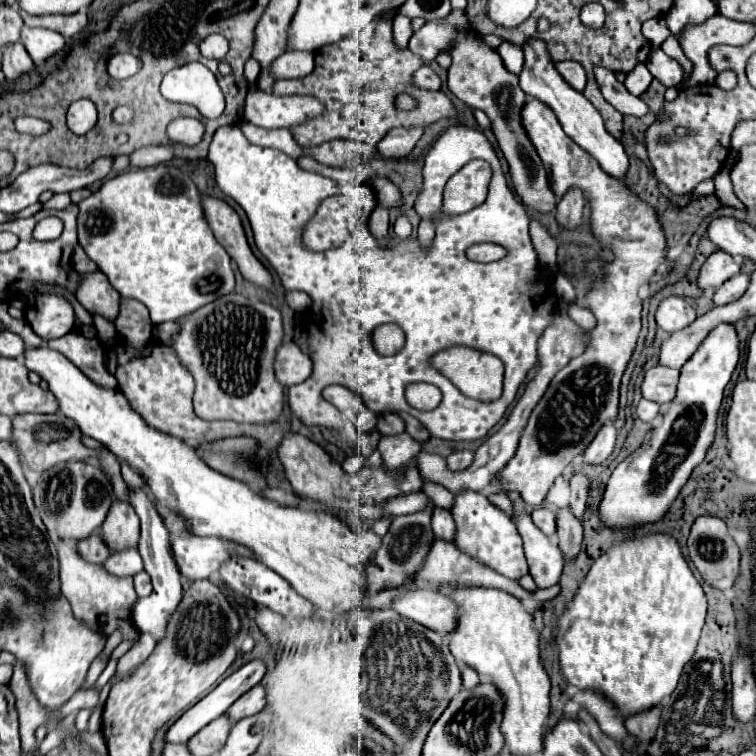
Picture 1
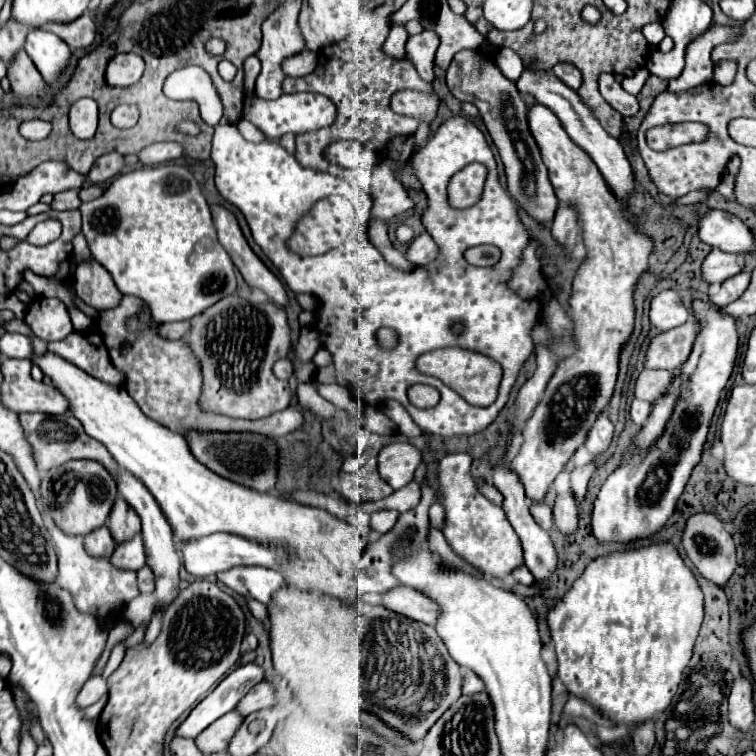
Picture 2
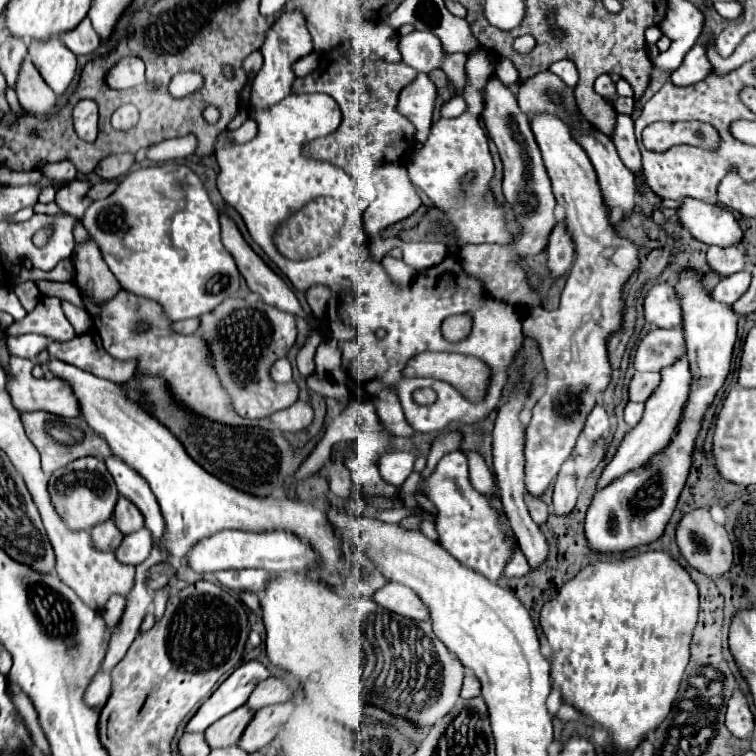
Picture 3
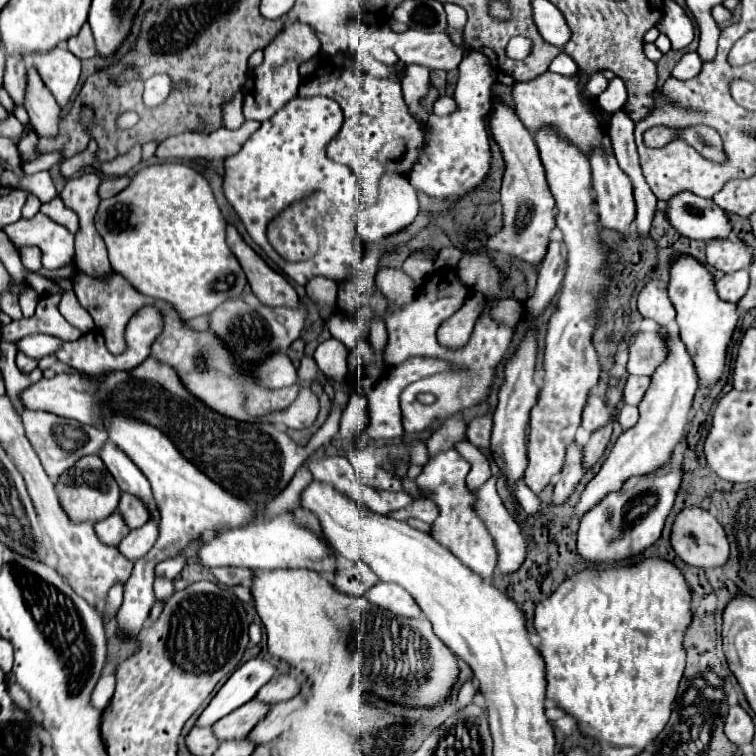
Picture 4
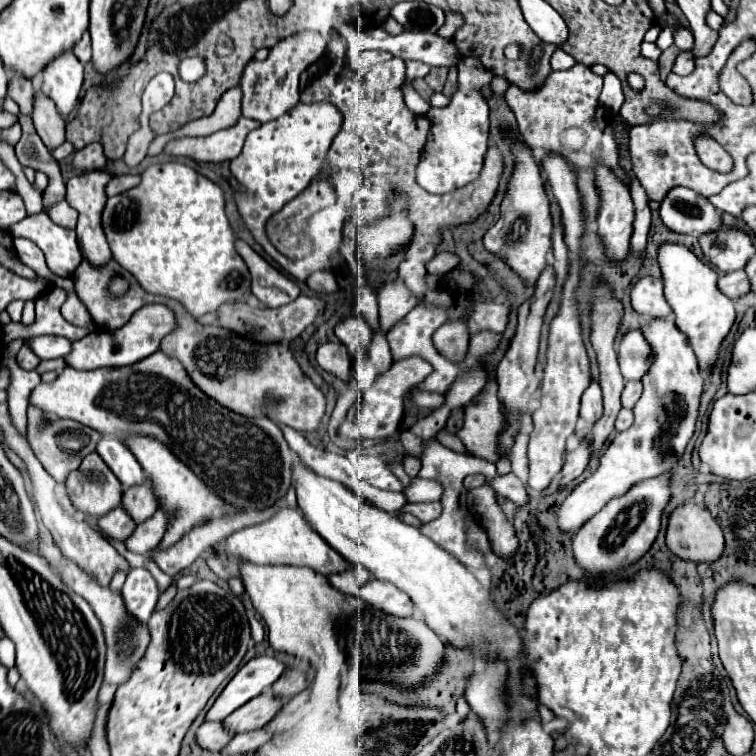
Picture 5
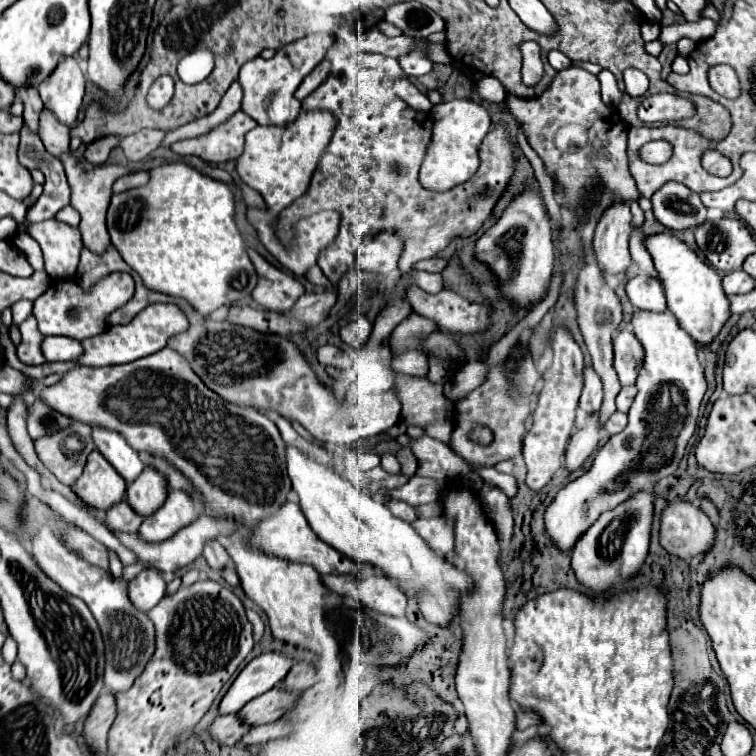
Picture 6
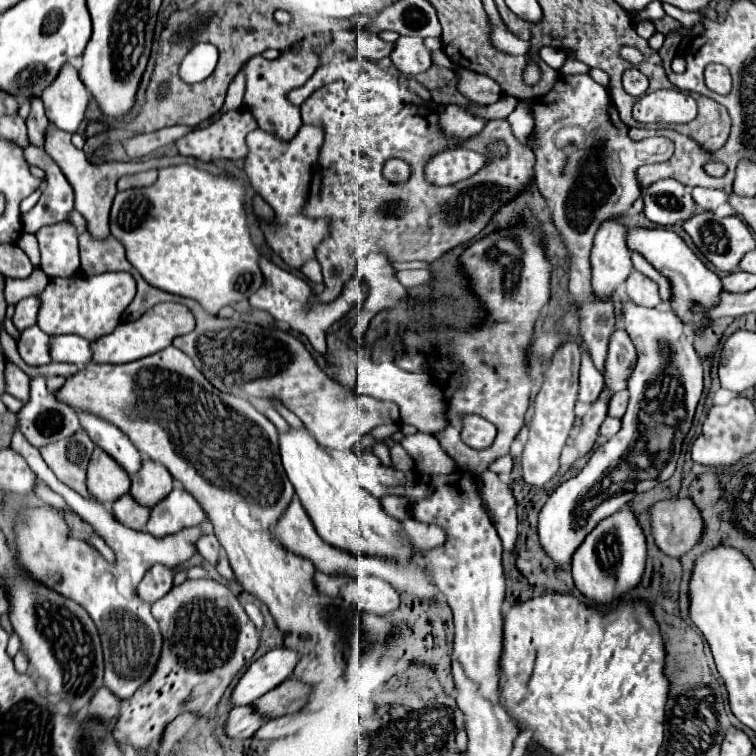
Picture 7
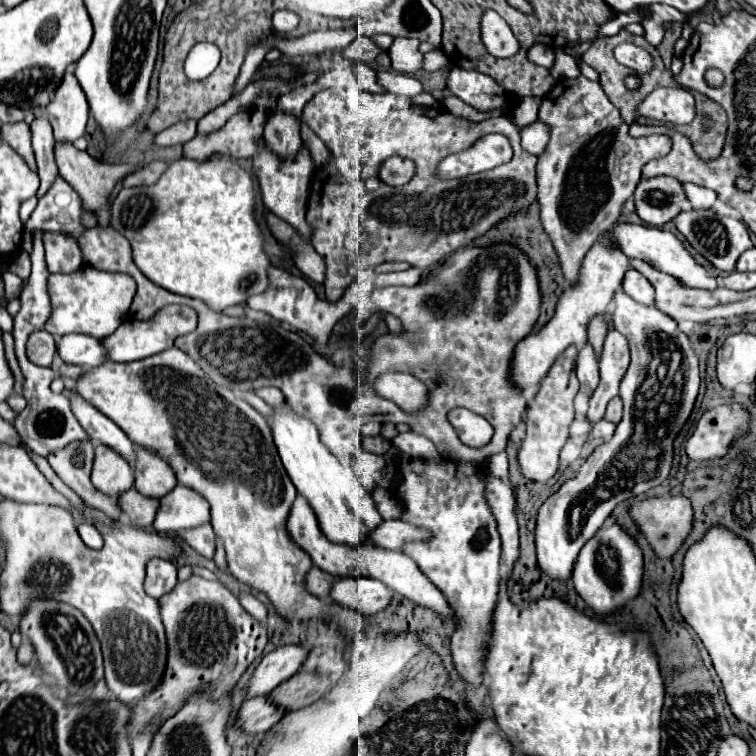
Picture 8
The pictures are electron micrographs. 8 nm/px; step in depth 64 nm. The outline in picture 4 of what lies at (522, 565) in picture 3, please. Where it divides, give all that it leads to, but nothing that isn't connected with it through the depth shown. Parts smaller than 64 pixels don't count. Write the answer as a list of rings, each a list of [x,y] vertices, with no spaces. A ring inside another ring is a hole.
[[[490,478],[480,490],[476,490],[476,510],[486,520],[488,530],[492,532],[498,548],[498,570],[502,574],[510,574],[520,570],[526,558],[526,544],[520,534],[518,522],[512,520],[504,502],[496,492],[496,478]]]

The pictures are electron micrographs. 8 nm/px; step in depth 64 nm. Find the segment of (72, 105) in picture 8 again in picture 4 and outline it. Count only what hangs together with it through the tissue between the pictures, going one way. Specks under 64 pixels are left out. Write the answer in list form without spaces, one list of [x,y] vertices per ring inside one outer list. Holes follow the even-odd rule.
[[[64,44],[48,52],[36,52],[32,60],[44,84],[54,94],[56,102],[60,106],[66,106],[80,80],[80,60]]]

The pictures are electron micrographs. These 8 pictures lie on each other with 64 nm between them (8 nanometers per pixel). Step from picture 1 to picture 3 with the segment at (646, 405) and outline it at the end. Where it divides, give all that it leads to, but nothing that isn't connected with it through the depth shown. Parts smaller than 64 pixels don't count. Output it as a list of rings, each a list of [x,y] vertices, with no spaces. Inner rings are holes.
[[[628,402],[626,410],[624,410],[624,420],[628,426],[636,426],[642,418],[642,412],[644,412],[644,404],[638,404],[638,402]]]

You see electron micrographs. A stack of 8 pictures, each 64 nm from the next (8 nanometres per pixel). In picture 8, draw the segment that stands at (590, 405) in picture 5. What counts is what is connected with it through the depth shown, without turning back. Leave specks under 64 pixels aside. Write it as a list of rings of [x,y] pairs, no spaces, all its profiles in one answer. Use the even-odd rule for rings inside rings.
[[[586,344],[578,354],[576,374],[580,380],[580,392],[584,392],[586,396],[592,396],[592,392],[598,388],[600,374],[598,374],[598,358],[592,352],[590,344]]]

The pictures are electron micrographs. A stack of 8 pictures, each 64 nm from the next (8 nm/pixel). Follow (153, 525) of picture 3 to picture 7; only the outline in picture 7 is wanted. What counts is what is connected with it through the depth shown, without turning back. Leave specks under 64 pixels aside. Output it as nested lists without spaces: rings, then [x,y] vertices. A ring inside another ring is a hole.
[[[78,414],[80,426],[88,432],[90,440],[102,448],[108,456],[112,456],[128,476],[136,474],[142,466],[142,458],[140,452],[130,444],[128,436],[124,432],[120,432],[116,426],[112,426],[110,422],[96,418],[94,414]]]

